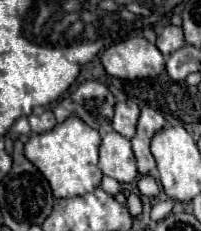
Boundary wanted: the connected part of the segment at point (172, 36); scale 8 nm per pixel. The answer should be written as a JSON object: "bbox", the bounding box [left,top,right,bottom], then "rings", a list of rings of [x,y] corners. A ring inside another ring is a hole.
{"bbox":[157,26,185,58],"rings":[[[167,26],[161,36],[157,38],[157,48],[161,50],[161,54],[167,58],[171,52],[175,52],[177,48],[183,48],[185,40],[183,40],[183,30],[177,26]]]}

